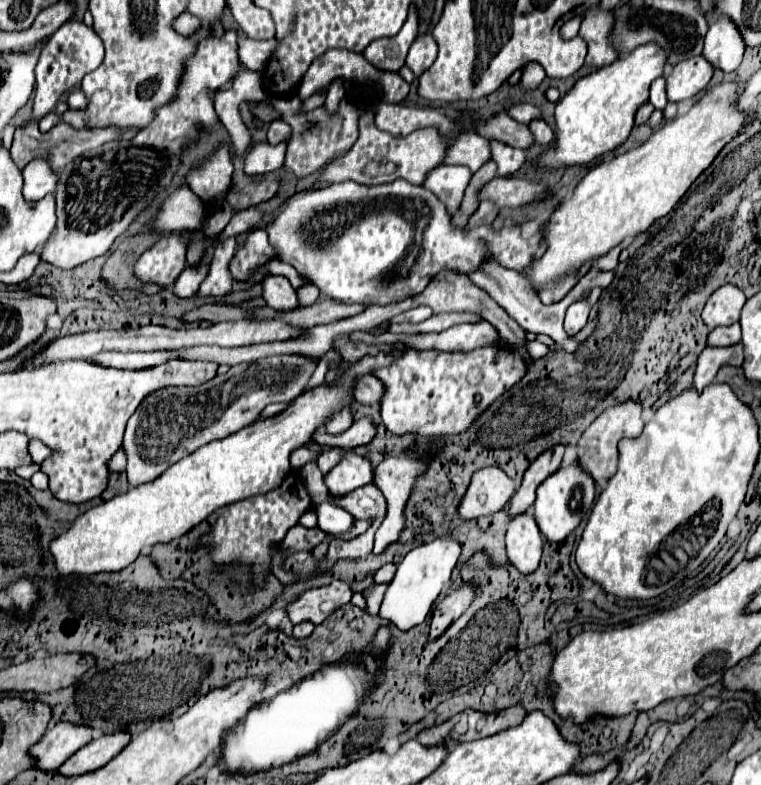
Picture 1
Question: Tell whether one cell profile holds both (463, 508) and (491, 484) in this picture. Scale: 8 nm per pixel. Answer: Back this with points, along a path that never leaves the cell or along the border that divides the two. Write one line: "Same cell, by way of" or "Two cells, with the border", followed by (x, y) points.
Same cell, by way of (477, 491)

